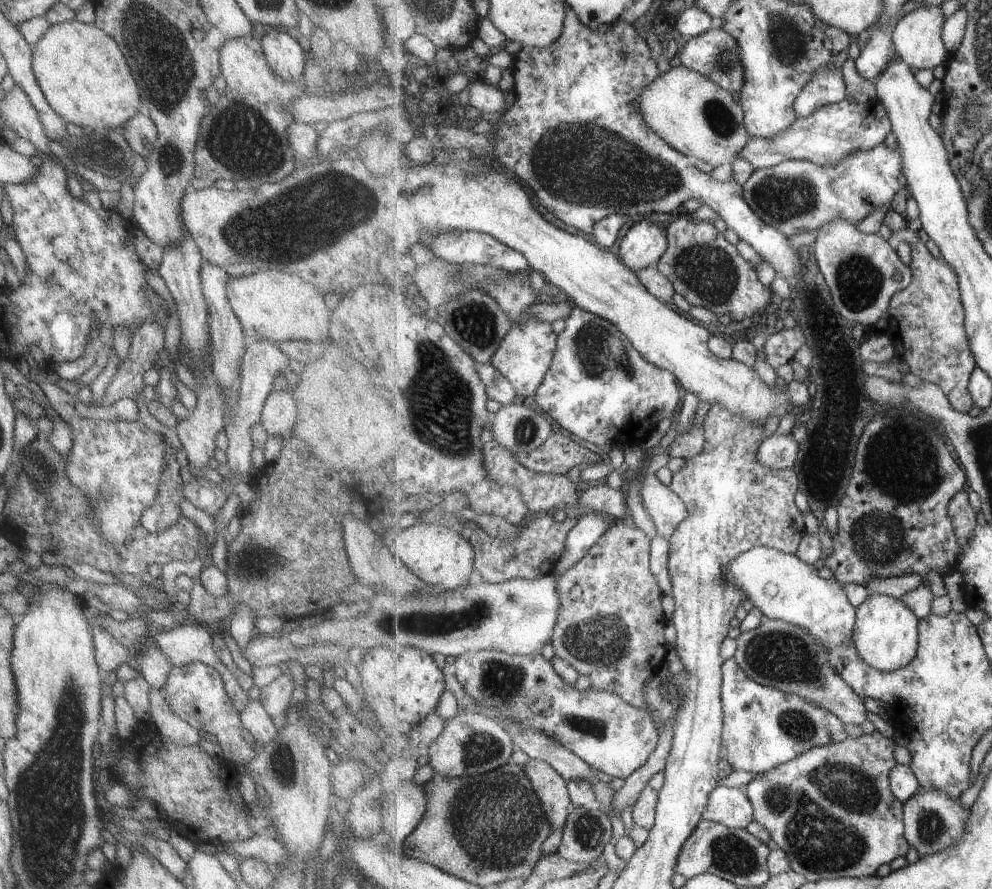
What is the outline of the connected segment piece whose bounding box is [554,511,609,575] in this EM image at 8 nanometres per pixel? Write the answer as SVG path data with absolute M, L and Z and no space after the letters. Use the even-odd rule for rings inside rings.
M592 511L580 517L576 526L569 532L565 552L557 562L554 574L564 575L589 553L603 534L609 531L607 520L601 514L603 512Z

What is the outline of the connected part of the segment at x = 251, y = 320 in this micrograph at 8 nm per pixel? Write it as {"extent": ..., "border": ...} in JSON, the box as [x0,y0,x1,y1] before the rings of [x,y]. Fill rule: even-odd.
{"extent":[227,269,330,344],"border":[[[256,269],[253,274],[228,277],[227,302],[242,329],[244,341],[248,344],[255,340],[271,343],[285,340],[321,342],[327,338],[327,322],[330,308],[324,298],[307,282],[299,280],[281,270]]]}

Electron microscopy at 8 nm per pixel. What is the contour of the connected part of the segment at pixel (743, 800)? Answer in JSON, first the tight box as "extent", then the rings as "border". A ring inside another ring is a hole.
{"extent":[704,785,754,829],"border":[[[720,785],[709,796],[704,819],[733,829],[747,829],[754,822],[754,807],[745,792]]]}

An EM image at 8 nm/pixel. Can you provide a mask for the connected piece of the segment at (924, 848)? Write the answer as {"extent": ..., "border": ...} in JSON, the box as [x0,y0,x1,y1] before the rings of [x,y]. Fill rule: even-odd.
{"extent":[904,789,972,859],"border":[[[943,789],[921,790],[904,804],[905,838],[914,847],[919,859],[937,854],[962,840],[971,812],[972,807],[965,808],[960,799],[954,799]]]}

